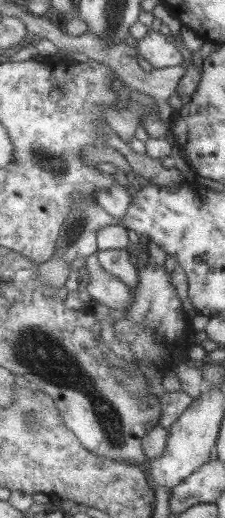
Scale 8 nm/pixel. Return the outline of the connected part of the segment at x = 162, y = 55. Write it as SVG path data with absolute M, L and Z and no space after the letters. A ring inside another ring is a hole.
M147 29L144 37L137 40L137 51L154 69L185 65L184 60L175 47L175 43L168 42L164 35L151 29Z

